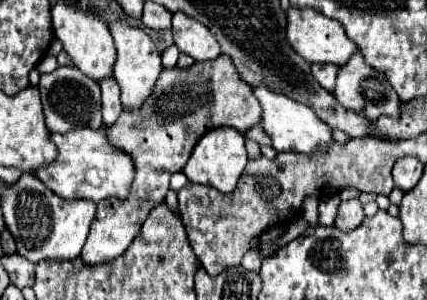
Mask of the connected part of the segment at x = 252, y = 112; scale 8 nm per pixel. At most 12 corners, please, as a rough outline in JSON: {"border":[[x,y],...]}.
{"border":[[231,57],[163,69],[111,145],[135,161],[127,201],[101,201],[87,265],[119,257],[209,129],[261,105]]}

